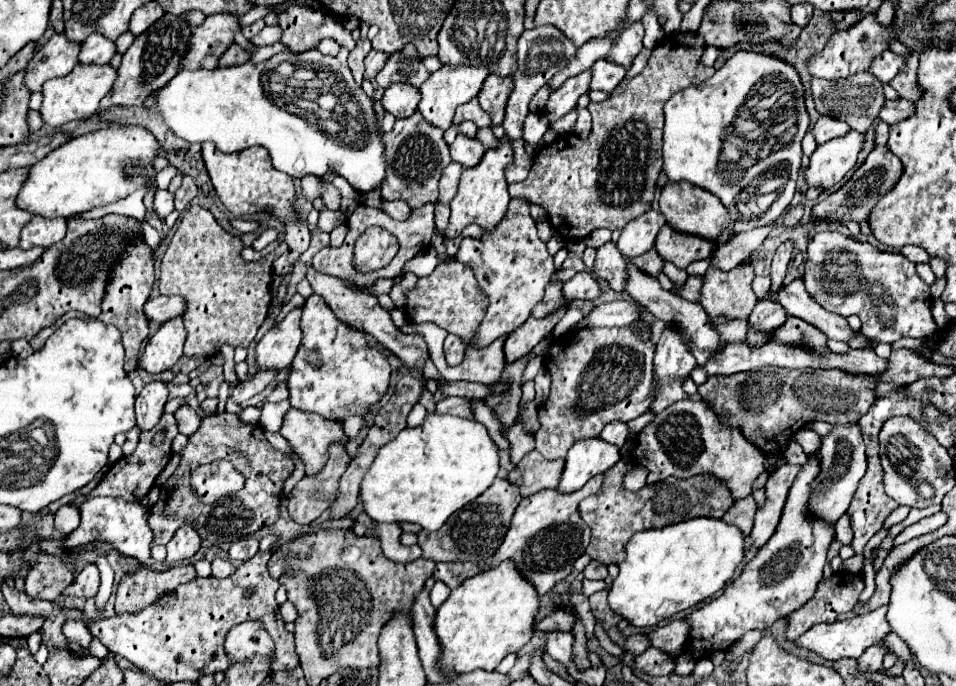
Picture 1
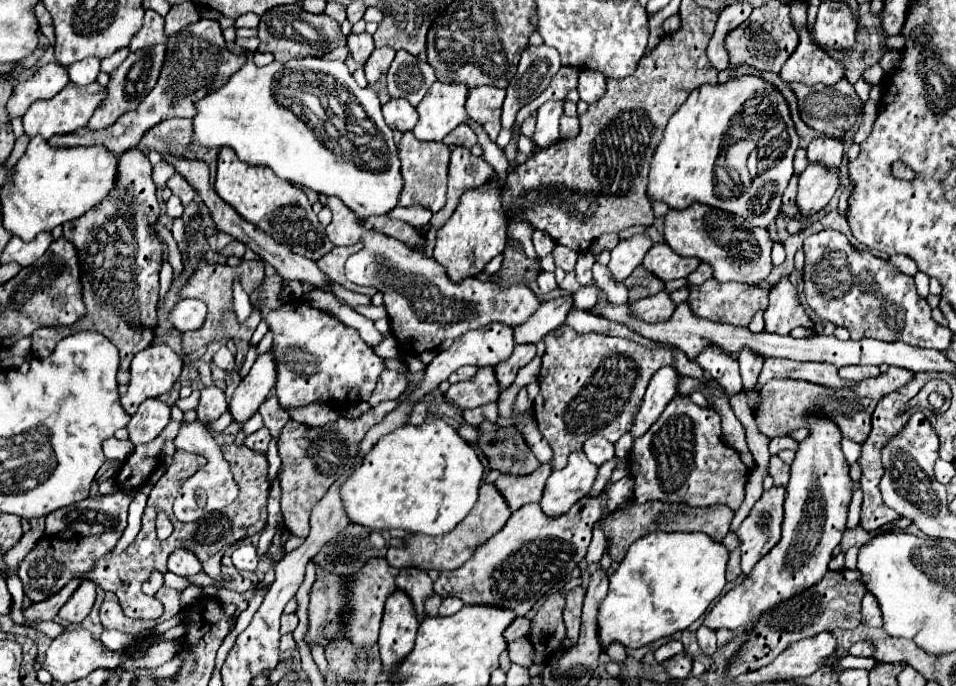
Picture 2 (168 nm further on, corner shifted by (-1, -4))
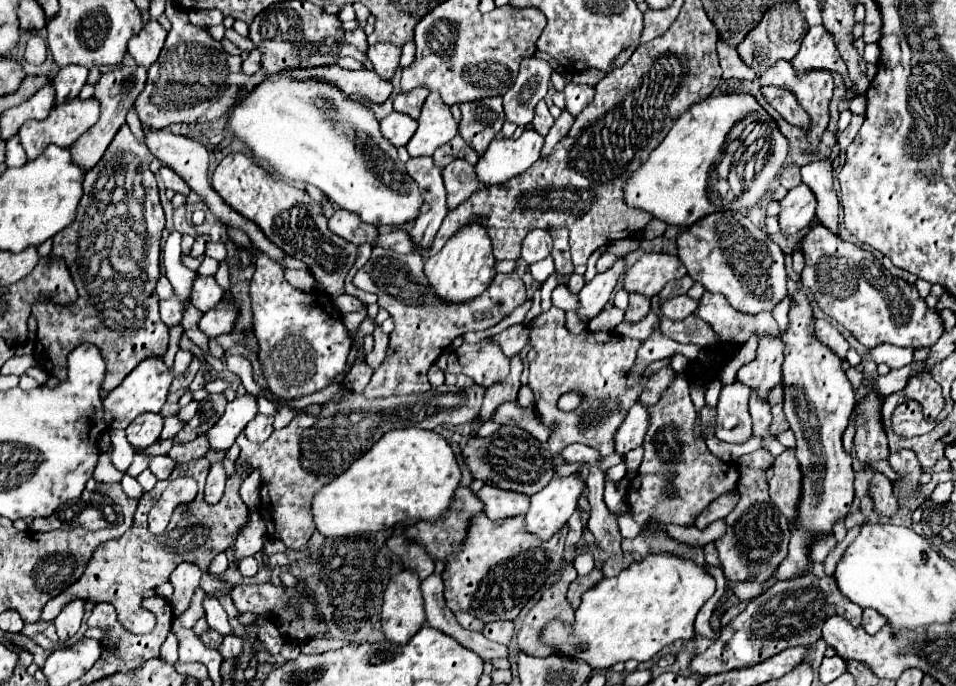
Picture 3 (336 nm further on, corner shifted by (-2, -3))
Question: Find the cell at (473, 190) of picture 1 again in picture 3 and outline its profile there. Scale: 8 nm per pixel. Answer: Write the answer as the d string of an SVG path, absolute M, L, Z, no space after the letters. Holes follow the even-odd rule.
M474 222L464 225L456 235L452 235L446 245L436 253L434 257L428 257L424 263L424 271L430 279L430 287L434 287L434 293L438 297L460 303L466 299L474 299L488 287L488 283L494 279L494 255L492 243L484 226Z

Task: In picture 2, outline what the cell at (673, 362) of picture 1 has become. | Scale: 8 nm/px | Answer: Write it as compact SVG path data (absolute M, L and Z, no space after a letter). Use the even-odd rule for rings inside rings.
M665 366L653 374L647 392L643 396L641 408L633 420L633 428L629 430L633 438L639 438L647 432L647 428L661 416L669 400L677 394L677 374L673 366Z

